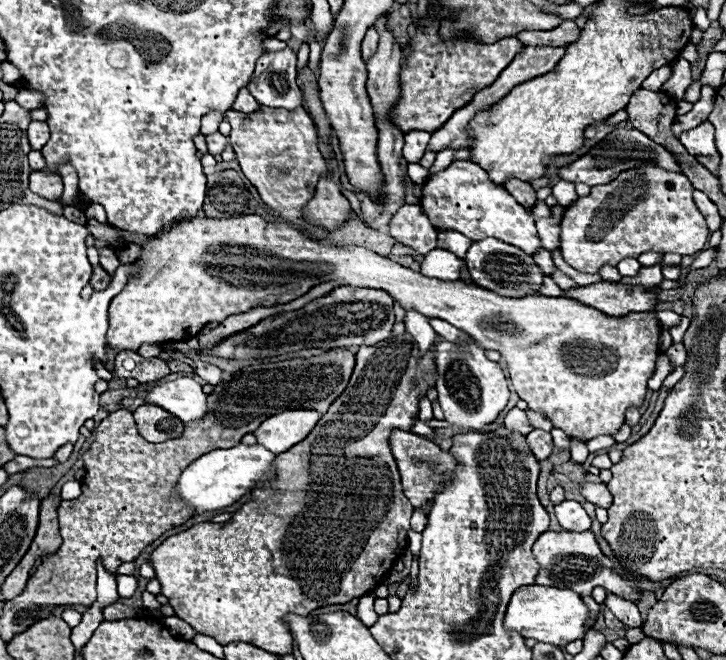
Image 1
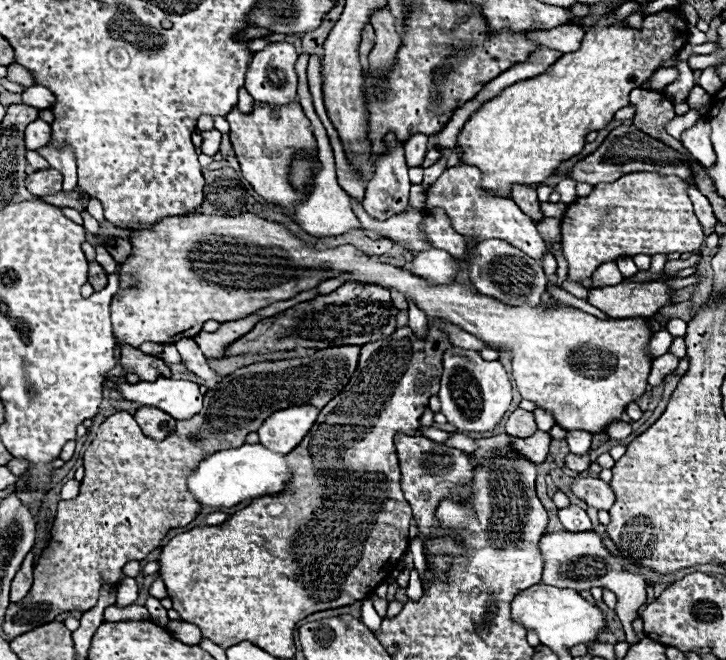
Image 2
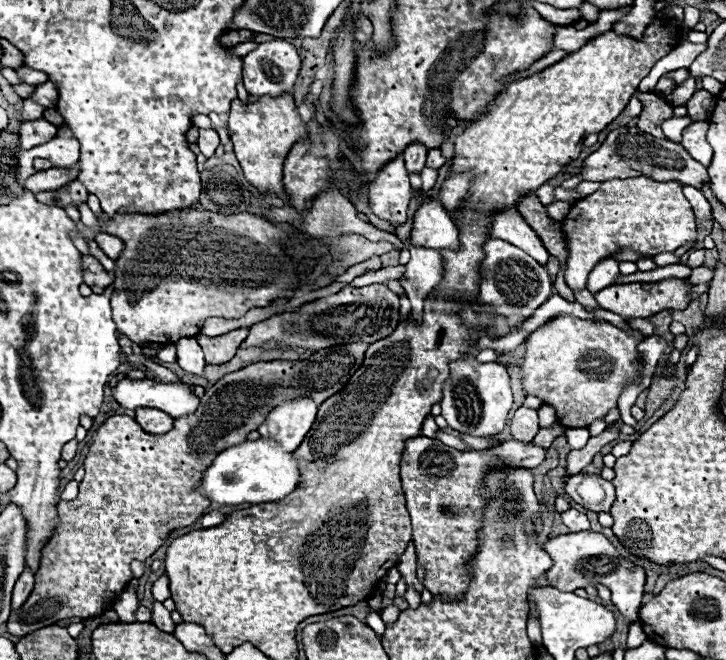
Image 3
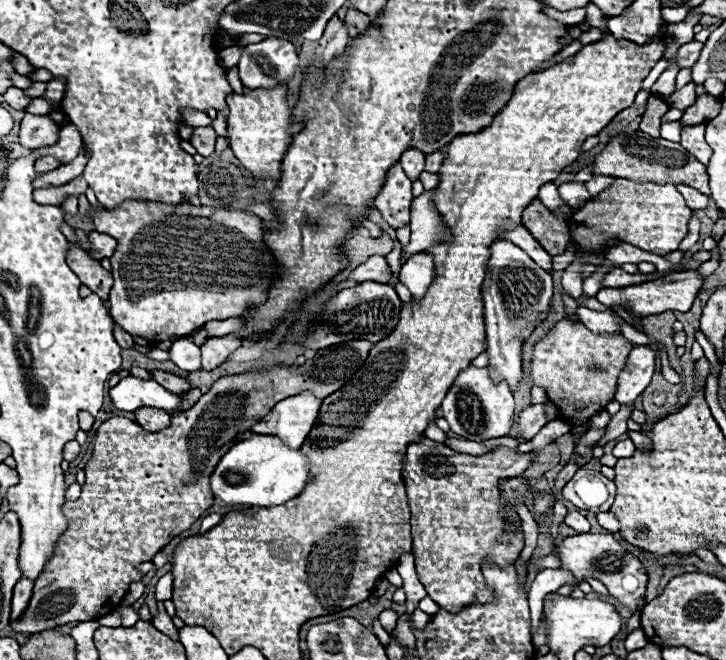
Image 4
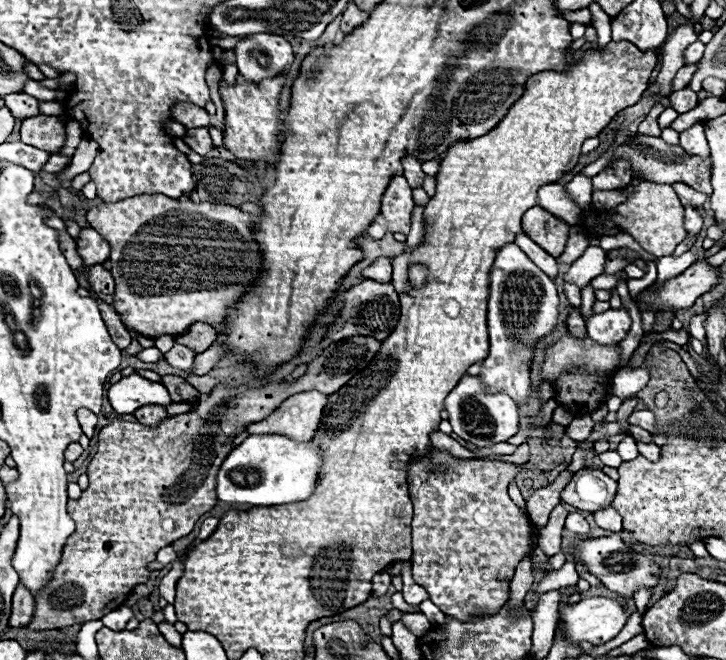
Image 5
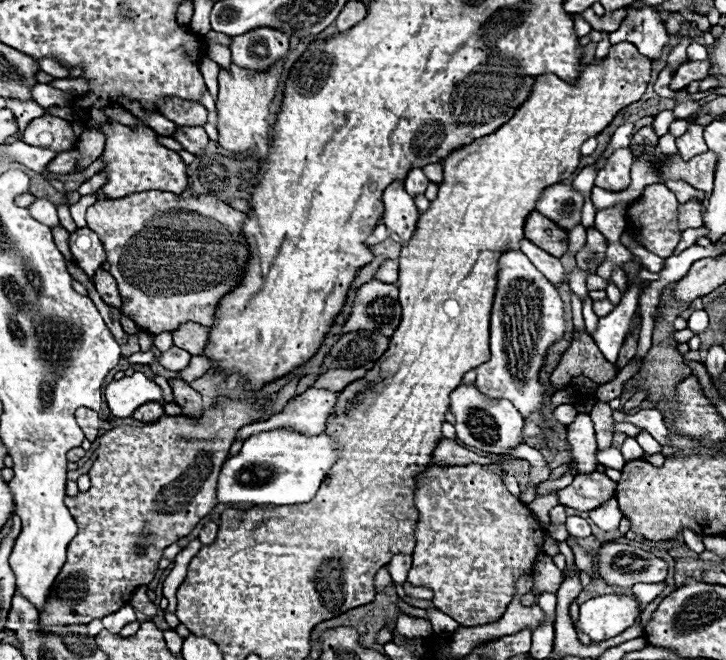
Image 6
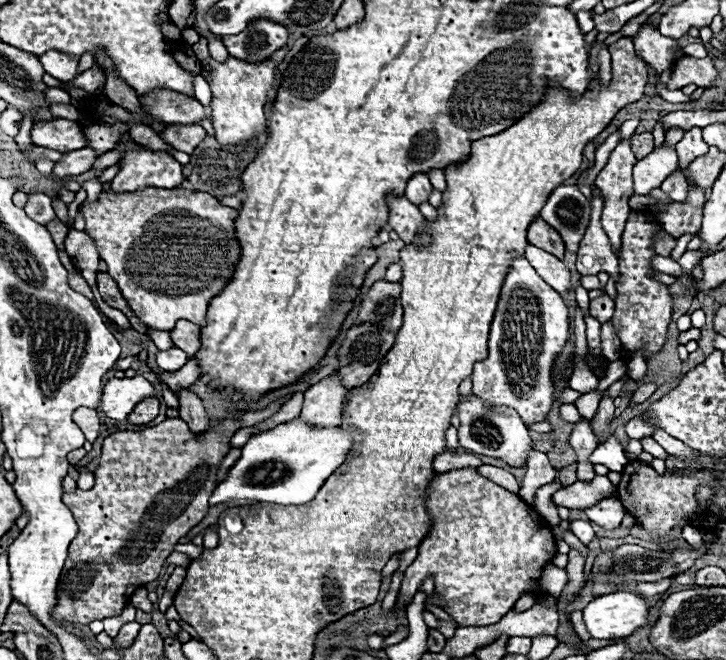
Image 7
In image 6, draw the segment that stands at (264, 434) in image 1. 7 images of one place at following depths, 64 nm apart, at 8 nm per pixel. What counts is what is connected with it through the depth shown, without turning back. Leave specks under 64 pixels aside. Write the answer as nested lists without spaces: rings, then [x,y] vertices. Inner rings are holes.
[[[308,388],[306,392],[292,398],[278,414],[270,416],[268,420],[244,426],[238,432],[238,438],[244,440],[252,434],[260,434],[260,432],[276,430],[276,428],[288,428],[304,436],[322,434],[334,404],[336,404],[336,392]]]

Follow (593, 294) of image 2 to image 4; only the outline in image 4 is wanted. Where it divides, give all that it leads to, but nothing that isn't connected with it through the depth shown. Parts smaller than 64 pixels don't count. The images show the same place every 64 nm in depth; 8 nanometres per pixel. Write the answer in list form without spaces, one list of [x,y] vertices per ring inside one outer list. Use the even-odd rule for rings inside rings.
[[[684,270],[678,274],[668,274],[668,276],[658,278],[654,282],[644,282],[644,284],[634,284],[634,286],[624,286],[624,288],[602,288],[596,298],[598,298],[598,302],[602,302],[608,308],[622,306],[640,318],[652,316],[652,314],[662,314],[666,310],[688,312],[702,282],[704,280],[696,270]]]

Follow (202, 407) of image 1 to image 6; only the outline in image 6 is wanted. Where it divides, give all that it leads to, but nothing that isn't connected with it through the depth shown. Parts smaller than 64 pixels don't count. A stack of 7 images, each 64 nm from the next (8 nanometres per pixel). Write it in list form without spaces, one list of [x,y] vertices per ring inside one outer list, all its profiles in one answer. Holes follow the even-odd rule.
[[[134,372],[134,376],[124,376],[120,380],[112,380],[106,386],[106,402],[116,418],[128,418],[138,406],[146,402],[162,402],[164,394],[158,384],[146,378],[142,372]]]

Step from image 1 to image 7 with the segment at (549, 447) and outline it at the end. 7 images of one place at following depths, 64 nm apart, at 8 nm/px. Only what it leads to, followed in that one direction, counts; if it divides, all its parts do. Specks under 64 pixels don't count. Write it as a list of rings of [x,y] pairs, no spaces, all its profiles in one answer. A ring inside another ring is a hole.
[[[462,468],[462,470],[444,472],[444,474],[434,472],[434,478],[430,480],[430,484],[428,484],[428,488],[426,488],[426,500],[424,500],[424,504],[426,504],[426,512],[428,512],[428,516],[430,516],[432,520],[430,520],[430,526],[428,526],[426,536],[422,538],[422,542],[420,542],[420,546],[418,546],[418,556],[416,556],[416,560],[406,568],[406,574],[404,574],[404,580],[402,580],[402,588],[400,588],[402,594],[406,594],[406,596],[412,598],[412,596],[416,594],[418,586],[420,586],[426,578],[432,578],[438,596],[444,598],[444,612],[446,612],[452,620],[456,620],[458,624],[462,624],[462,626],[488,626],[488,624],[496,624],[510,608],[514,608],[516,600],[518,600],[522,594],[526,594],[526,592],[536,594],[536,598],[540,598],[540,594],[538,594],[538,580],[540,580],[542,568],[544,568],[546,564],[550,564],[552,558],[554,558],[554,554],[556,554],[556,540],[554,540],[554,536],[552,536],[552,532],[550,532],[548,522],[546,522],[532,506],[528,506],[524,500],[520,500],[518,494],[512,494],[512,492],[504,490],[502,486],[494,484],[492,480],[480,476],[480,474],[478,474],[478,468]]]

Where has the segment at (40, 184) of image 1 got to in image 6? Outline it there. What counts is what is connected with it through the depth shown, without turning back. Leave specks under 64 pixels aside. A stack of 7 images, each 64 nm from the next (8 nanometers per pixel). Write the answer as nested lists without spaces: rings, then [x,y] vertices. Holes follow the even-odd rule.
[[[86,128],[84,134],[78,140],[78,148],[76,150],[80,154],[78,172],[82,172],[100,156],[100,150],[104,150],[104,138],[100,138],[100,134],[96,134],[96,130],[88,130]]]

